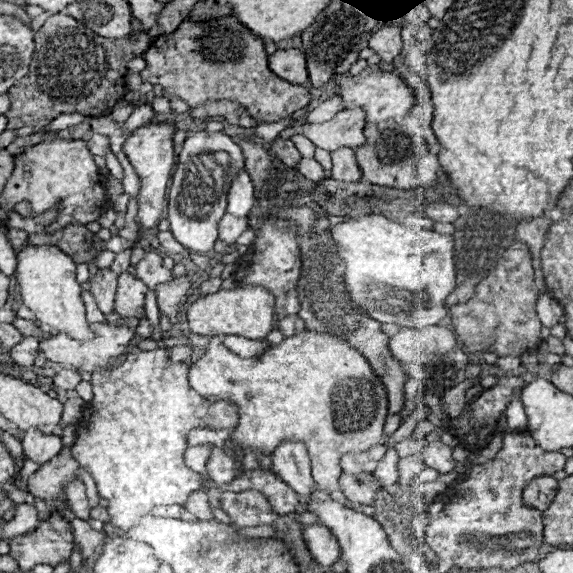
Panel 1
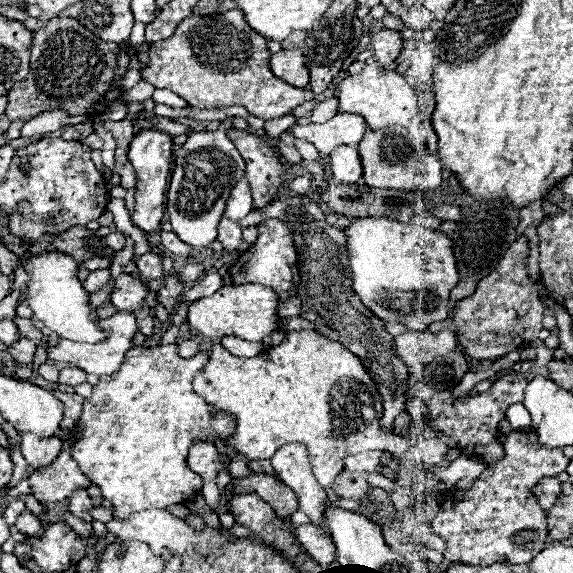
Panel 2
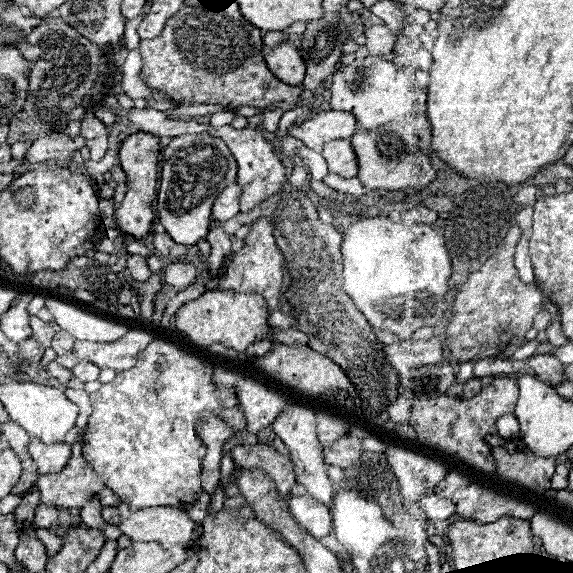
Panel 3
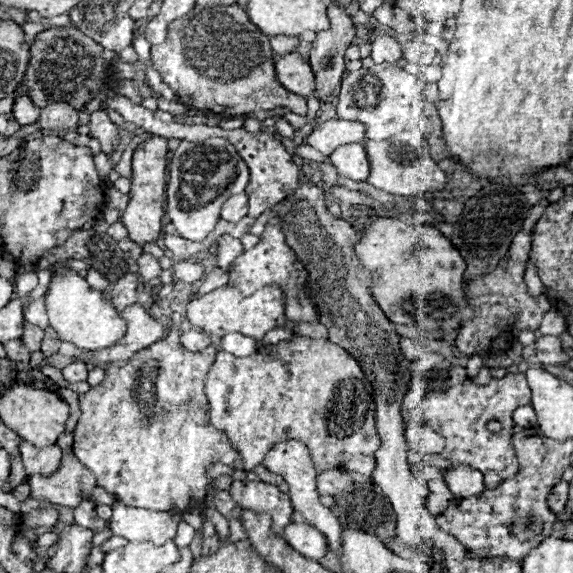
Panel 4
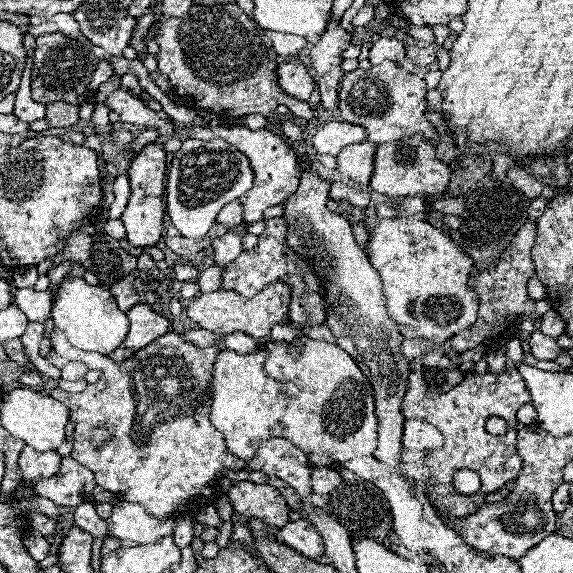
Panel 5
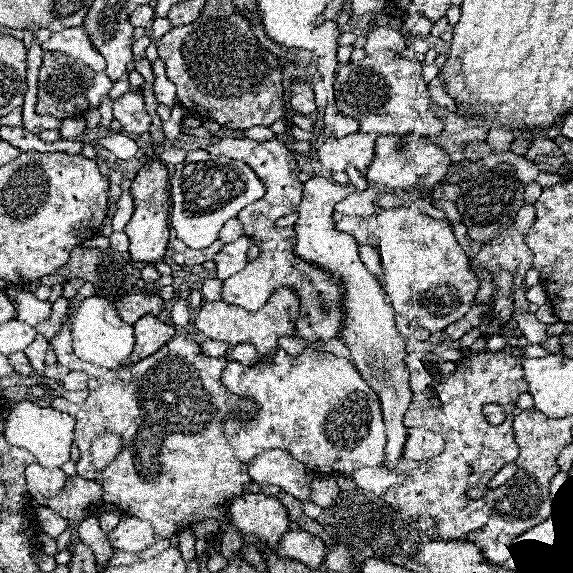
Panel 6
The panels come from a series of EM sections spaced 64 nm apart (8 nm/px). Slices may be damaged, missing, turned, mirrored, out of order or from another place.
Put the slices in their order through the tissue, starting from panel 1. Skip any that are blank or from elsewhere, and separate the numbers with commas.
1, 2, 3, 4, 5, 6

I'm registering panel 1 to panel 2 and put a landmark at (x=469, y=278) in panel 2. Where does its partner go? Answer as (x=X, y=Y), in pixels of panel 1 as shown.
(x=469, y=278)

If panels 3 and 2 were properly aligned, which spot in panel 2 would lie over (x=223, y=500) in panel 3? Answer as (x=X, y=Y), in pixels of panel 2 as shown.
(x=221, y=530)

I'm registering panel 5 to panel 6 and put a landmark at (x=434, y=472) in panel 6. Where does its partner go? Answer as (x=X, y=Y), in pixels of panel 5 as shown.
(x=429, y=460)

